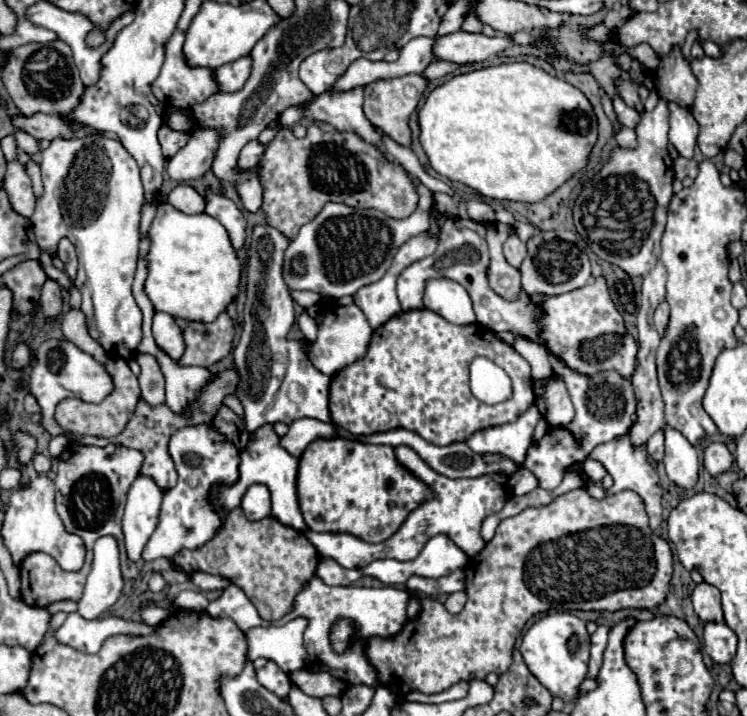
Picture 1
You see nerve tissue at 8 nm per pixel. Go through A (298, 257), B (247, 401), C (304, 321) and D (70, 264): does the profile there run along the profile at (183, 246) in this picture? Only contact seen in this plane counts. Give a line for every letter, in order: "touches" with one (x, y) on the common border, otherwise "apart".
A: apart
B: touches (243, 272)
C: apart
D: apart

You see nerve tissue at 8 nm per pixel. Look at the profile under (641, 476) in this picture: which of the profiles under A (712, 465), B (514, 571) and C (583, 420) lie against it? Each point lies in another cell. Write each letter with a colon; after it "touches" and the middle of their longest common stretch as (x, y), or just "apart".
A: apart
B: touches (643, 505)
C: touches (606, 442)

